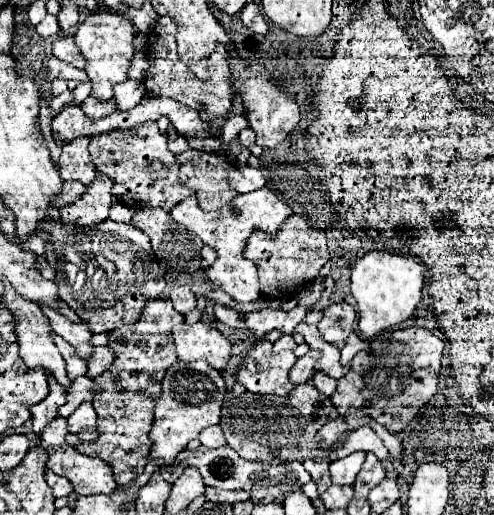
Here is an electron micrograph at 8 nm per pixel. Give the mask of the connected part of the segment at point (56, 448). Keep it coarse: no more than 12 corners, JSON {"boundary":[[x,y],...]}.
{"boundary":[[56,416],[40,444],[46,466],[74,484],[74,492],[110,494],[108,462],[76,452],[66,442],[68,422]]}

